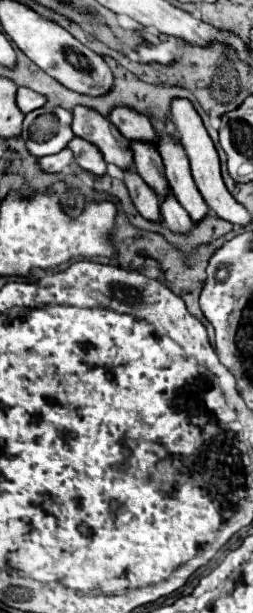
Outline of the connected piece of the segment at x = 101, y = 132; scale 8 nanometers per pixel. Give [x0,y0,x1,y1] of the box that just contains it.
[72,107,134,169]

